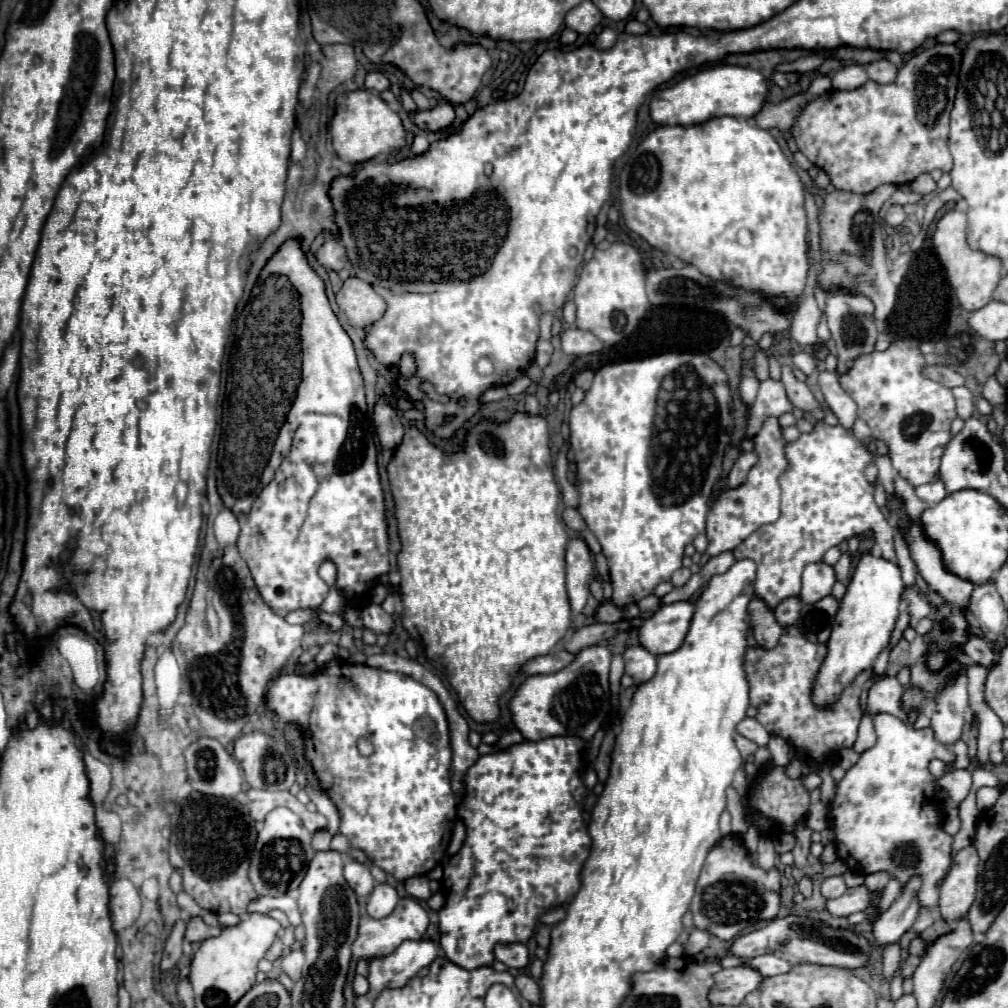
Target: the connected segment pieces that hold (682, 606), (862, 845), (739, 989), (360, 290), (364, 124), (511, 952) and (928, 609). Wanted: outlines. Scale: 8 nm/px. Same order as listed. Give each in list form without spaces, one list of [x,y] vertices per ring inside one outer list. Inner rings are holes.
[[[692,601],[662,605],[640,627],[640,645],[648,645],[648,649],[652,649],[652,653],[656,655],[676,651],[684,643],[692,617],[694,617]]]
[[[880,713],[874,717],[874,729],[876,729],[876,735],[878,735],[878,741],[872,749],[864,751],[858,759],[858,763],[854,767],[850,767],[844,775],[844,779],[838,783],[836,787],[836,797],[834,801],[830,803],[830,817],[832,817],[832,831],[834,831],[834,841],[836,841],[836,847],[838,851],[846,851],[848,853],[848,859],[850,859],[850,865],[860,871],[862,875],[872,875],[872,873],[880,873],[880,871],[886,871],[890,875],[890,879],[898,879],[902,885],[906,881],[910,881],[912,877],[920,877],[922,879],[922,887],[918,891],[918,905],[920,907],[926,907],[928,911],[936,911],[938,909],[938,893],[940,893],[940,883],[946,879],[948,871],[950,871],[950,865],[952,865],[952,841],[954,837],[948,835],[944,829],[942,829],[942,811],[938,809],[938,803],[936,803],[936,777],[928,771],[928,765],[932,759],[936,757],[942,757],[942,751],[950,751],[950,749],[944,749],[944,745],[936,745],[936,739],[932,737],[932,729],[926,727],[926,729],[912,729],[908,723],[900,721],[898,717],[892,717],[888,713]]]
[[[732,967],[716,973],[716,989],[712,989],[712,1005],[742,1005],[744,997],[764,981],[758,969]]]
[[[348,277],[344,281],[342,289],[336,293],[336,301],[352,327],[370,327],[386,313],[384,299],[374,291],[372,285],[358,277]]]
[[[358,89],[338,97],[336,115],[330,121],[330,131],[336,155],[346,163],[366,163],[378,155],[400,151],[406,145],[406,129],[400,117],[368,89]]]
[[[500,943],[494,949],[494,955],[498,961],[502,961],[508,967],[516,967],[522,969],[528,965],[530,957],[528,957],[528,949],[522,943]]]
[[[914,587],[906,589],[906,591],[902,593],[902,599],[908,601],[908,609],[910,609],[910,625],[912,625],[912,627],[916,627],[916,623],[918,623],[922,617],[930,617],[932,621],[936,621],[936,617],[938,617],[936,611],[932,609],[932,605],[928,605],[926,599],[922,599],[922,597],[918,595],[918,591],[916,591]]]

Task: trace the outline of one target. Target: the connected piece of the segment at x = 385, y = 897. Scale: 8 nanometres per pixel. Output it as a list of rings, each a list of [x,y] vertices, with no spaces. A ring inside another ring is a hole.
[[[376,885],[374,891],[368,897],[366,913],[370,917],[374,917],[374,919],[384,919],[384,917],[388,917],[394,911],[396,903],[398,903],[398,895],[396,895],[394,887],[390,887],[390,885]]]

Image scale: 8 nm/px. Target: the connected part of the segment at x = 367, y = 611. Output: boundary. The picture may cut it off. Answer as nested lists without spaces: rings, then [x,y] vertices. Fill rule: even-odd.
[[[368,603],[362,609],[362,621],[364,621],[364,627],[368,627],[374,633],[390,633],[392,629],[392,617],[380,605],[374,605],[374,603]]]

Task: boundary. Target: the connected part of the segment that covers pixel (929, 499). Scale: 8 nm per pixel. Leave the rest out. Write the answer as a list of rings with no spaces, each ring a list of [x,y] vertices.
[[[934,481],[934,483],[928,483],[928,485],[916,487],[916,495],[918,495],[918,499],[926,499],[926,503],[934,505],[934,503],[938,503],[946,497],[946,489],[944,489],[942,481]]]

